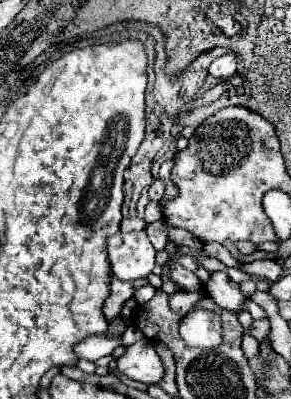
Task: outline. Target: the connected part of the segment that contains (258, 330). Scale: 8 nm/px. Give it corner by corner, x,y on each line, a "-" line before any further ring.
268,317
254,321
254,327
250,329
250,333
252,333
252,335
254,335
254,337
260,341
260,343
266,339
268,331
270,331
270,321
268,321

